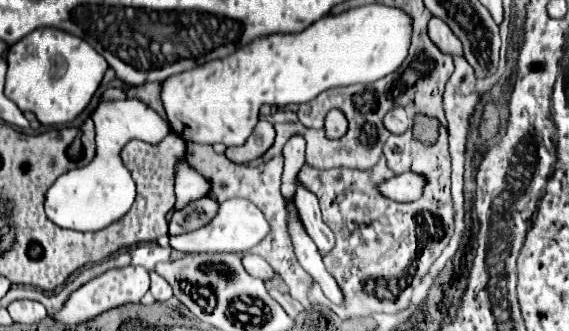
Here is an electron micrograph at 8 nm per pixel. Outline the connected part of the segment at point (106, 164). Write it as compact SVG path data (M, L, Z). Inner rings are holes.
M136 99L108 103L102 101L92 113L92 121L96 125L94 161L82 169L72 169L60 175L60 179L46 193L46 215L52 223L64 229L100 231L110 223L118 221L120 217L124 217L134 203L136 189L130 171L122 165L120 159L122 147L132 139L156 145L170 133L170 125L156 111L152 111L148 105Z

